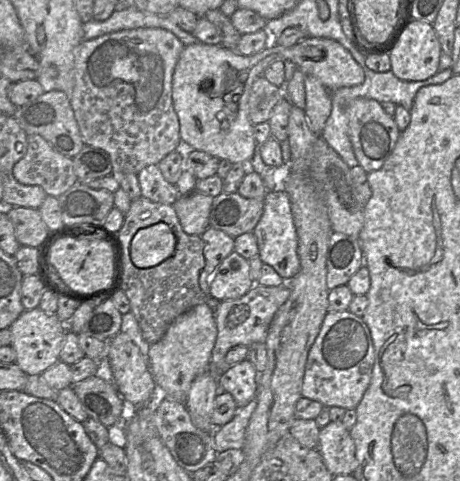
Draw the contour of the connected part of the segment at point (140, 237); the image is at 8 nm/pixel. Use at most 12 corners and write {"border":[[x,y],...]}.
{"border":[[164,222],[139,229],[130,246],[138,268],[174,254],[176,237]]}

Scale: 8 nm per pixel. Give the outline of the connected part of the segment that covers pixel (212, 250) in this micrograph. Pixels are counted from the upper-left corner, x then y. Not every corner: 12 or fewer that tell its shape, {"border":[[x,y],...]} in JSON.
{"border":[[208,227],[201,235],[205,266],[199,277],[209,297],[210,279],[234,251],[234,238]]}

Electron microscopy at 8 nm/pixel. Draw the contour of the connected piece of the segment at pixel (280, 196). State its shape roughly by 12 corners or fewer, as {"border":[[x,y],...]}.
{"border":[[267,191],[252,232],[285,281],[300,271],[286,191]]}

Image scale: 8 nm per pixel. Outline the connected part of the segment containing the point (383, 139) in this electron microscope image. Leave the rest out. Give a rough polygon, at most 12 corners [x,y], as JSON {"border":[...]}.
{"border":[[380,102],[345,105],[358,164],[380,169],[400,136]]}

